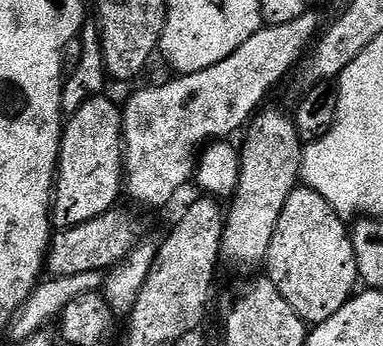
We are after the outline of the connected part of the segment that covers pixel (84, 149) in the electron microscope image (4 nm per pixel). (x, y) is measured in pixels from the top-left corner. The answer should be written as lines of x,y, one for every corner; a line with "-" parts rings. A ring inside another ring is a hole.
108,96
92,97
75,113
68,114
61,130
61,158
57,160
55,200
51,220
58,230
79,227
87,219
95,219
104,213
114,212
116,203
123,197
125,184
125,132
123,109
120,104
108,101

